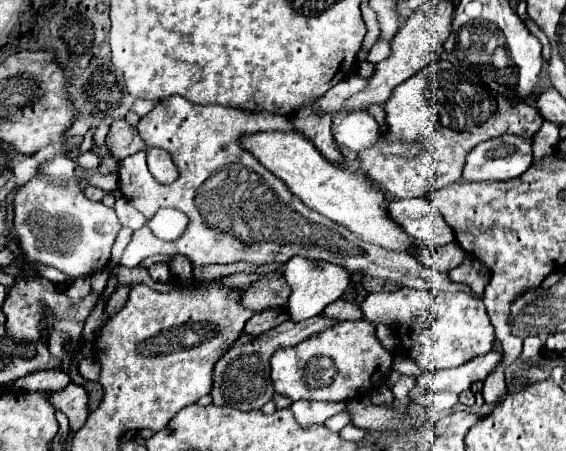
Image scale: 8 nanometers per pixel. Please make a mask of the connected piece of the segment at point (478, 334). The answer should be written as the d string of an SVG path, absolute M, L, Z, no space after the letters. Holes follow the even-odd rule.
M399 289L395 293L371 293L361 303L367 321L379 325L398 325L401 345L407 357L419 363L423 371L449 369L467 363L469 359L487 353L493 347L493 325L487 317L481 299L467 293L441 293L441 291L417 291ZM405 347L407 347L407 349ZM411 355L411 356L410 356Z

